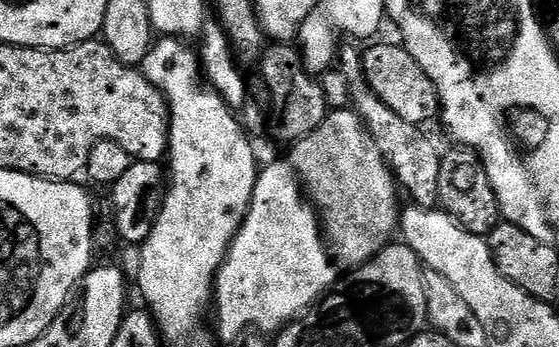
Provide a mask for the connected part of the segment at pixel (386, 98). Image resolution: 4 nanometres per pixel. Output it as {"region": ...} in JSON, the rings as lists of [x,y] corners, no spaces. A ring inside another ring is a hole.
{"region":[[[374,42],[374,47],[370,51],[366,50],[363,55],[365,76],[373,91],[388,107],[395,109],[395,113],[399,113],[403,121],[429,125],[436,115],[438,118],[442,114],[441,98],[431,77],[427,77],[419,61],[415,61],[415,57],[411,57],[411,53],[404,46],[376,43]]]}

